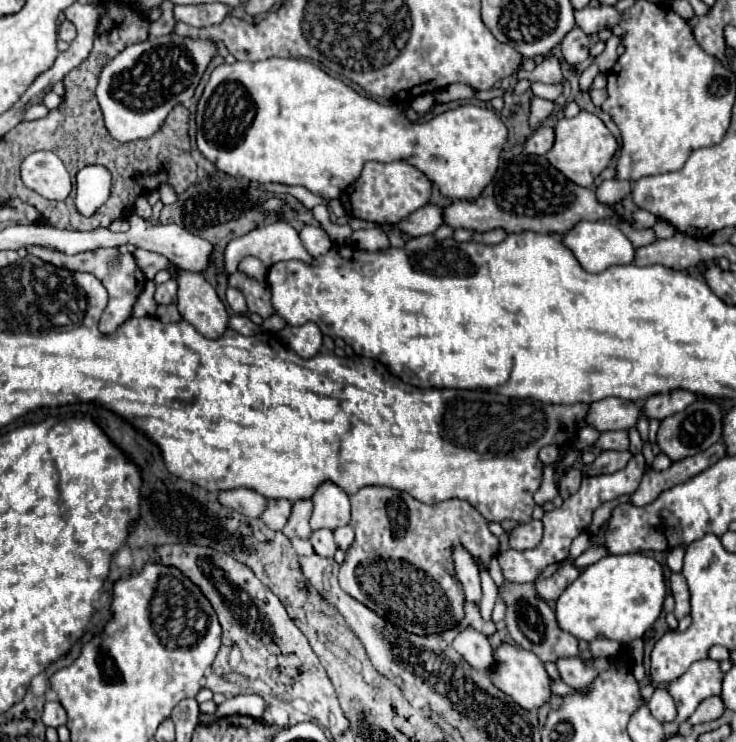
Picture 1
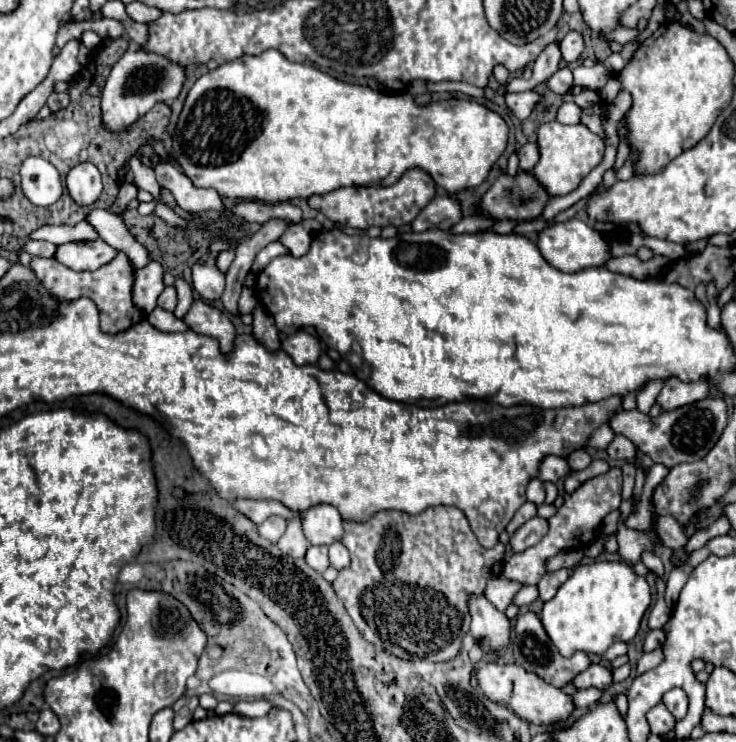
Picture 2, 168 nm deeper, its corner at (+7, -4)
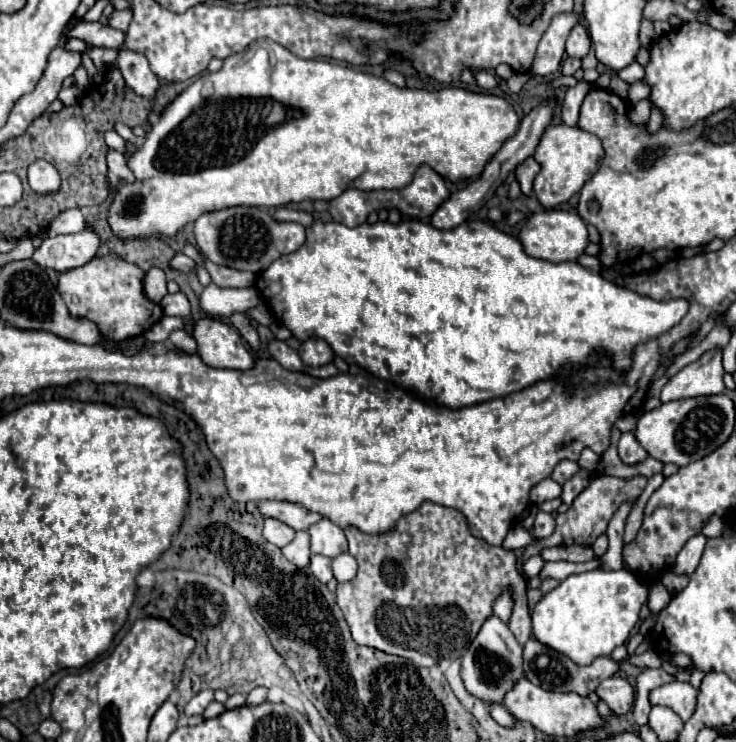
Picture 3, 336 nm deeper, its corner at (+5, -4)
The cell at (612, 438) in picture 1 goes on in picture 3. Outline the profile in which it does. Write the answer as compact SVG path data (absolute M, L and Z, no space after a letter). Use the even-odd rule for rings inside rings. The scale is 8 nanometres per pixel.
M623 432L621 434L621 438L619 438L619 458L625 464L637 464L637 462L643 462L647 458L647 452L637 442L633 432Z

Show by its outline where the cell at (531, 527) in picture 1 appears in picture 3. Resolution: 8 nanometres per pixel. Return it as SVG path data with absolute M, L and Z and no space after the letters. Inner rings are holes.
M539 512L537 518L535 518L535 524L533 524L533 528L531 528L533 538L537 538L537 540L547 538L547 536L553 534L553 530L555 530L555 520L553 520L553 516L551 516L551 514L545 514L545 512Z

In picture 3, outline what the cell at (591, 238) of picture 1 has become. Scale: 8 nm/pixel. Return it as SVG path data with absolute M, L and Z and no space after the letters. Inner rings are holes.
M549 210L533 214L519 232L519 240L529 256L545 258L547 262L567 262L567 260L577 260L585 252L589 242L589 232L579 214L565 210Z

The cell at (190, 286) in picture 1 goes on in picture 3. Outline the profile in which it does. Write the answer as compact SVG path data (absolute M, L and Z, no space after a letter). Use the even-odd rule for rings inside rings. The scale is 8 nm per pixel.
M199 318L193 324L193 338L197 340L199 356L213 368L247 370L255 362L253 354L245 348L241 334L219 318Z

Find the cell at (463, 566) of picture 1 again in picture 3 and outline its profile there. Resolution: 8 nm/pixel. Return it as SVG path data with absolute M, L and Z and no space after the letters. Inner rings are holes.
M489 616L461 662L465 688L483 702L501 702L503 694L523 676L523 648L499 616Z

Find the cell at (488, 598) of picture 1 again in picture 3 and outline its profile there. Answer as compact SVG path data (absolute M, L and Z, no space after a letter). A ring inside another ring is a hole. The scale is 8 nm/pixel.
M491 702L491 704L487 704L487 710L497 724L501 724L501 726L513 726L515 724L515 718L505 710L505 706Z

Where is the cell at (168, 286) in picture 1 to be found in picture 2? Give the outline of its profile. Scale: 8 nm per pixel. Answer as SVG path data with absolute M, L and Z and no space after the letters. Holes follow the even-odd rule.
M167 286L167 288L163 290L163 294L159 296L157 306L163 308L163 310L169 310L169 312L175 310L175 306L177 306L177 292L175 292L173 286Z

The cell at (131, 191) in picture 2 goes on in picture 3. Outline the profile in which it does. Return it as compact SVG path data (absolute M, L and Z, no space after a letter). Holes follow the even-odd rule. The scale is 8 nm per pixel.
M89 228L69 236L47 236L41 248L35 250L33 262L43 268L65 272L91 262L97 256L99 246L101 238L97 238L97 234L93 234Z

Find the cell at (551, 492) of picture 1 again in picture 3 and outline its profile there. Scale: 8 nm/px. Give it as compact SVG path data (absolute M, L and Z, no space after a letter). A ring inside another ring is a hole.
M551 478L541 480L541 482L535 484L535 486L531 488L531 492L529 492L531 502L535 502L535 504L541 504L541 502L545 502L545 500L553 500L553 498L557 498L559 494L561 494L561 486L559 486L557 482L553 482Z

